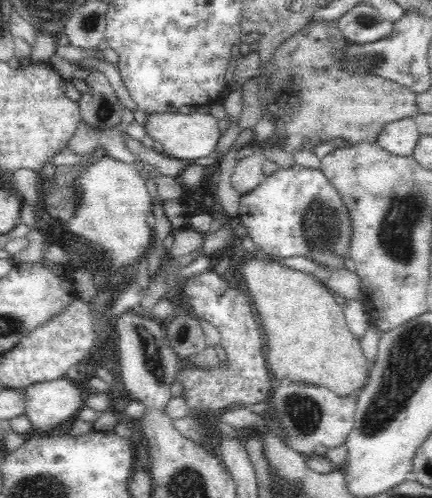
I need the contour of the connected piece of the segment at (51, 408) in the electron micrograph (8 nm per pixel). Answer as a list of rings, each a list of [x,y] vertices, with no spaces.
[[[67,376],[33,382],[21,391],[25,397],[25,414],[35,432],[51,432],[65,422],[70,423],[85,406],[81,390]]]

